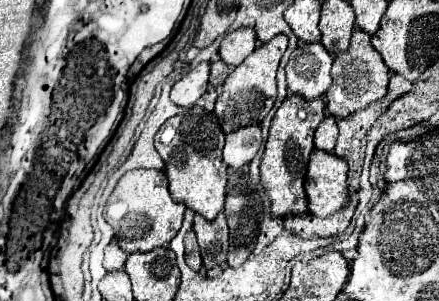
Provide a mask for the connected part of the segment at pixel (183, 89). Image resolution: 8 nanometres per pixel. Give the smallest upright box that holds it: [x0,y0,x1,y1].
[171,62,209,108]

